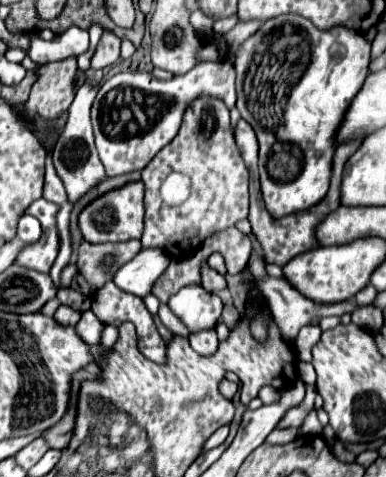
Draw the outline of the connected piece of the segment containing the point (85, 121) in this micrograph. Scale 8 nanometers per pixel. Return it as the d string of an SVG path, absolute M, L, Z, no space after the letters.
M98 85L92 87L92 93L78 93L76 101L68 109L68 121L62 131L62 139L58 139L56 149L52 153L56 171L60 171L60 179L64 181L68 201L76 203L80 197L84 197L88 191L92 191L96 185L100 185L106 179L104 167L98 159L98 151L94 147L94 135L92 135L92 125L90 125L90 107L96 97Z

